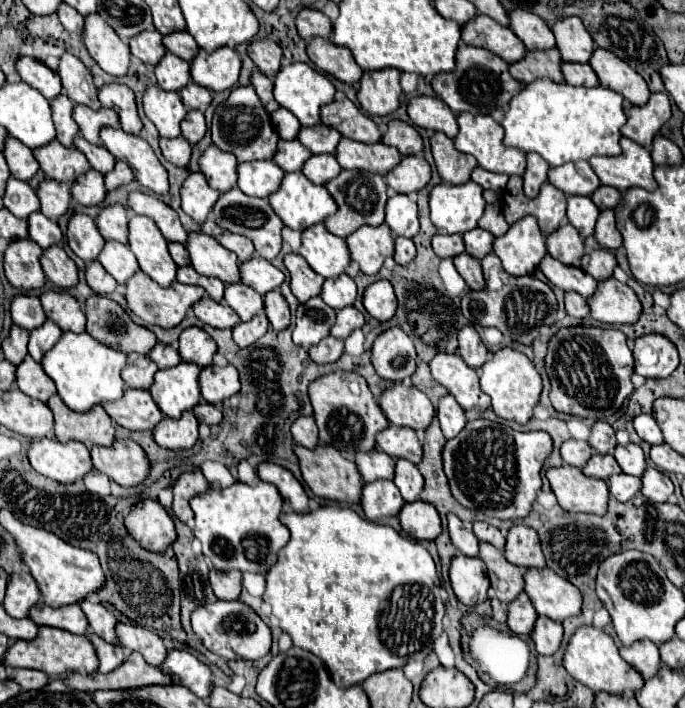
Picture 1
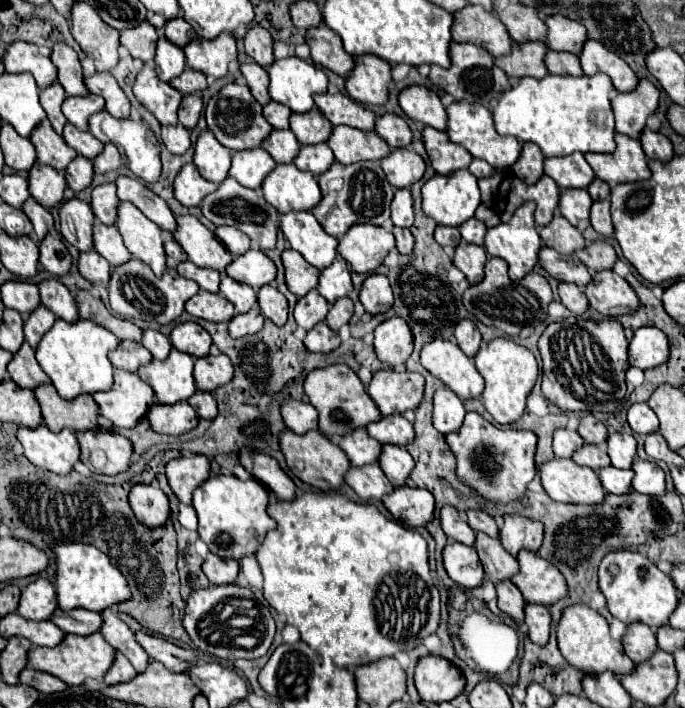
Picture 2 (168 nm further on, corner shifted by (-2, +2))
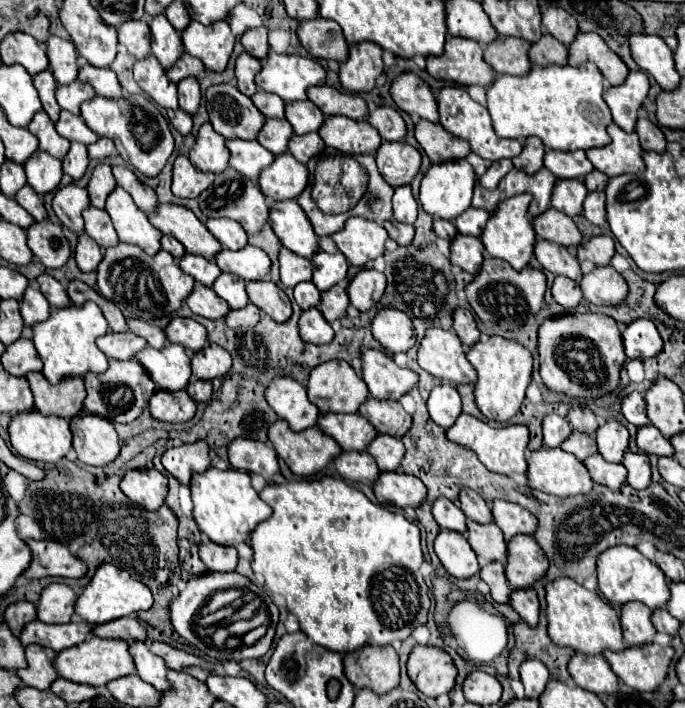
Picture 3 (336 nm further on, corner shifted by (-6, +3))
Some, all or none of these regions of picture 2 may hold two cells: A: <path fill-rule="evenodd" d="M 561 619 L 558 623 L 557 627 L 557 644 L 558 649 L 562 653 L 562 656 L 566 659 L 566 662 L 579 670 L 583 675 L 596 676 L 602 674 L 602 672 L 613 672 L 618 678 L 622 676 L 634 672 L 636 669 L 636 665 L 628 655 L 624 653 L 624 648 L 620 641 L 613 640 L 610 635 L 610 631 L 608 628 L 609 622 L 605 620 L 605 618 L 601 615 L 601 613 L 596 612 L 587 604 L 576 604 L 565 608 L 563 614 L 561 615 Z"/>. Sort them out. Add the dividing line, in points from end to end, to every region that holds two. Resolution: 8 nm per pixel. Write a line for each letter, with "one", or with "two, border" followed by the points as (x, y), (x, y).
A: one

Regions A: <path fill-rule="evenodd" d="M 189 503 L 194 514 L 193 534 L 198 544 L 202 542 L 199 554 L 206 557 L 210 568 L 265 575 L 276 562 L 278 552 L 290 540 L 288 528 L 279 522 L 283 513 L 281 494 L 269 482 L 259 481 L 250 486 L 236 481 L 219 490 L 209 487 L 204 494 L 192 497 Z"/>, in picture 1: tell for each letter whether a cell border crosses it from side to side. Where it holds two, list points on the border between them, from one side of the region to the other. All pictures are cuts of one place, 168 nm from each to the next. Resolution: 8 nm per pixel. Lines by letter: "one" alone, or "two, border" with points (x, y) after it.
A: one

